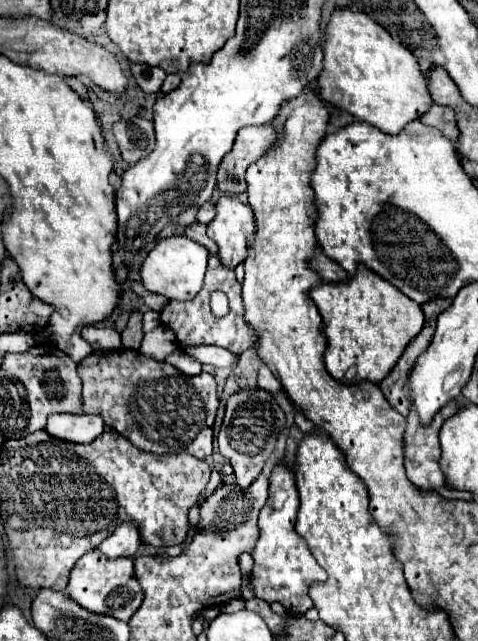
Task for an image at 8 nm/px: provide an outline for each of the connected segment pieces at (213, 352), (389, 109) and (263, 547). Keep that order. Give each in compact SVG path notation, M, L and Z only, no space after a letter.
M200 344L200 346L190 346L186 350L182 350L182 354L198 360L200 364L210 364L214 368L220 368L220 366L232 366L238 356L232 354L232 352L226 352L222 350L220 346L206 346L206 344Z
M336 8L326 28L326 46L324 46L324 70L318 76L320 98L332 106L344 108L354 118L368 122L380 128L386 134L398 134L408 122L418 120L430 106L428 80L420 72L416 56L400 46L380 24L362 12L352 12L350 8Z
M276 464L270 476L270 498L260 512L258 526L260 538L252 552L254 570L252 570L252 588L254 594L266 602L280 602L288 614L302 616L306 610L314 606L308 590L312 584L322 584L328 580L328 574L314 560L308 544L296 534L294 522L298 514L298 492L294 482L294 470L286 464Z

